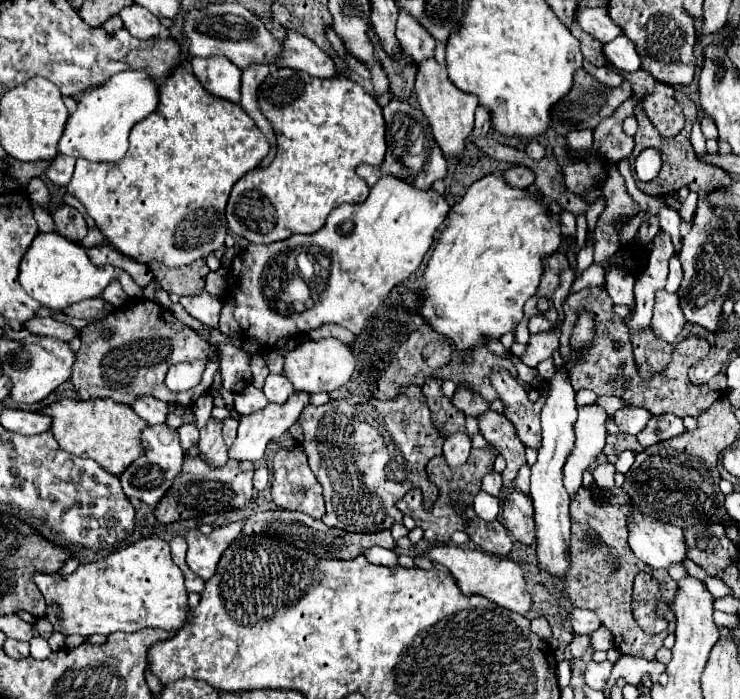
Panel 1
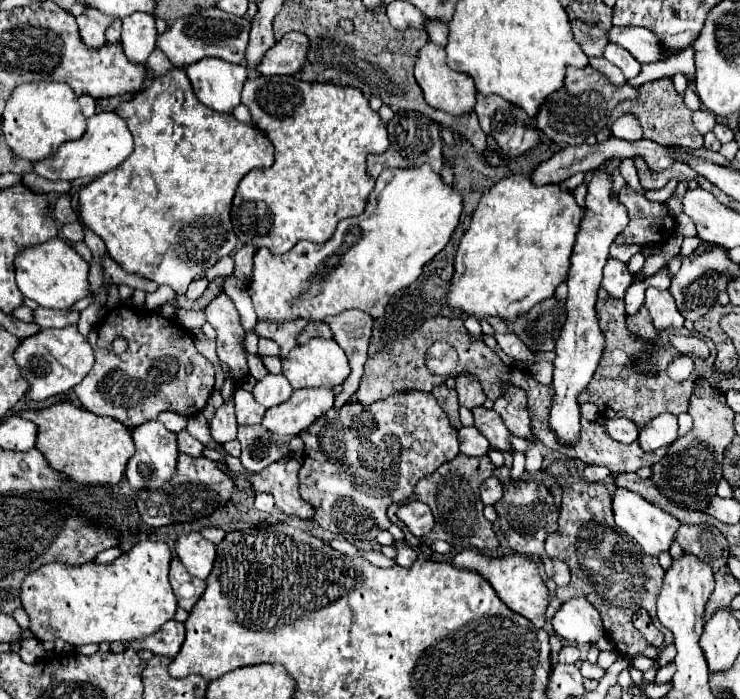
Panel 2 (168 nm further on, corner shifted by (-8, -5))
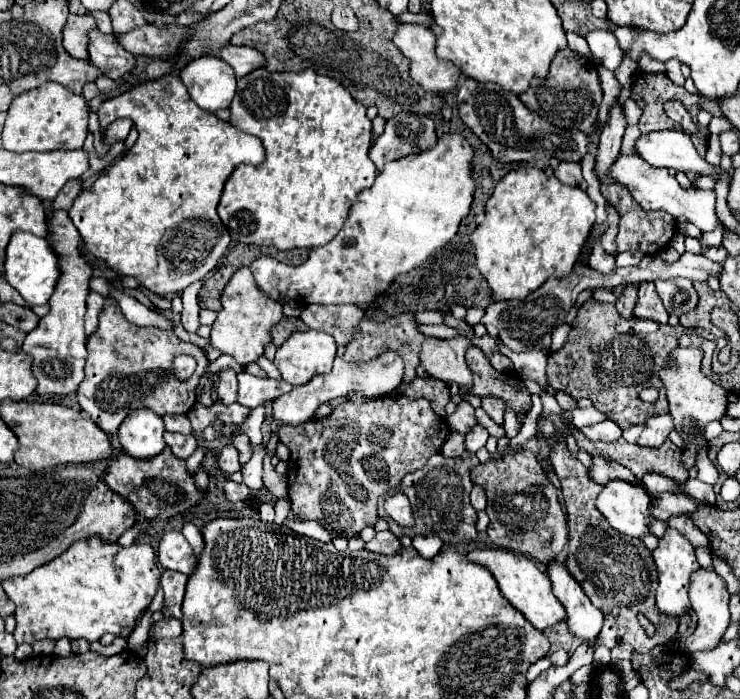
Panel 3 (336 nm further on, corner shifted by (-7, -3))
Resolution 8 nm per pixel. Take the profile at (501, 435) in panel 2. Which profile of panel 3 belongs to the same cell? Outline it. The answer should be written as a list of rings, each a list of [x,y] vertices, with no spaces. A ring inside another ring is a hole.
[[[463,400],[463,402],[457,404],[457,410],[451,416],[445,418],[445,422],[449,424],[451,430],[461,432],[461,434],[467,434],[477,424],[477,418],[473,414],[473,406]]]

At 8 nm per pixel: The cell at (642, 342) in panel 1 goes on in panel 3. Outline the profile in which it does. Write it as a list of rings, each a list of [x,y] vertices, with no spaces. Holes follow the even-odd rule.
[[[627,284],[627,286],[621,290],[621,294],[619,294],[617,302],[615,302],[615,308],[619,310],[621,316],[625,316],[625,318],[631,318],[631,316],[633,316],[635,296],[637,296],[637,286],[635,286],[635,284]]]

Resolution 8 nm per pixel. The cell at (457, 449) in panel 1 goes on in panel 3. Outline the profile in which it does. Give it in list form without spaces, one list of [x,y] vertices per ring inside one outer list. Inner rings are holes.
[[[477,424],[477,426],[467,434],[467,440],[465,440],[465,442],[467,442],[467,450],[475,454],[479,448],[483,448],[483,446],[485,446],[487,438],[489,438],[487,428],[483,428],[481,424]]]

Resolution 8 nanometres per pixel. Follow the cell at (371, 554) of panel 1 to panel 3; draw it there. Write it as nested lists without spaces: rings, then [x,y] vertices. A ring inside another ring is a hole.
[[[285,518],[285,522],[293,532],[299,532],[299,534],[305,534],[309,538],[315,538],[315,540],[321,540],[321,542],[331,542],[331,534],[317,522],[305,522],[305,520],[297,520],[297,518]]]

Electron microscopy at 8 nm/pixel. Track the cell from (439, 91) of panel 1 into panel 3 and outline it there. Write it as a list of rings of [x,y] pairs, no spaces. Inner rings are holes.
[[[401,24],[393,36],[393,44],[411,62],[411,78],[427,92],[441,94],[457,88],[459,68],[437,58],[435,34],[423,24]]]

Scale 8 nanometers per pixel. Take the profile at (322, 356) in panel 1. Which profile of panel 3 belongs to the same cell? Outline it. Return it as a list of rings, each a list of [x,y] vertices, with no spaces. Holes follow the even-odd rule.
[[[319,330],[291,334],[275,354],[275,366],[291,386],[307,384],[315,374],[331,370],[337,346],[333,336]]]

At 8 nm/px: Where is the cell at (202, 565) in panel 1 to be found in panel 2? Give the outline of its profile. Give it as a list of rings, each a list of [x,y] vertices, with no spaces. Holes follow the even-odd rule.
[[[190,532],[178,538],[176,554],[192,576],[206,580],[216,560],[216,548],[218,546],[206,540],[200,532]]]

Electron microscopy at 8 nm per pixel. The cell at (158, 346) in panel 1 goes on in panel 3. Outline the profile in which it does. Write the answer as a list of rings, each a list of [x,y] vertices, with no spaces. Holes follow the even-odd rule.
[[[105,302],[103,310],[99,314],[97,330],[89,336],[87,352],[89,352],[89,356],[87,356],[87,364],[85,364],[85,380],[77,390],[77,400],[79,400],[81,410],[87,412],[91,416],[91,420],[107,434],[117,432],[119,424],[125,420],[125,416],[131,408],[153,408],[153,412],[159,416],[163,416],[163,414],[185,414],[197,402],[195,390],[197,390],[201,374],[205,372],[205,366],[209,364],[203,348],[189,344],[189,342],[181,342],[171,330],[133,326],[131,322],[125,320],[119,306],[109,304],[109,302]],[[179,354],[189,354],[197,360],[197,370],[187,382],[179,382],[171,372],[171,362]]]

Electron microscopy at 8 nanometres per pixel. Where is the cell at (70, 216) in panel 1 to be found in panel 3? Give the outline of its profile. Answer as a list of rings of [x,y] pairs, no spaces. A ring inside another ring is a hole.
[[[79,178],[69,180],[69,182],[59,190],[57,198],[53,200],[53,208],[55,208],[55,210],[69,210],[79,192],[81,192],[81,180],[79,180]]]

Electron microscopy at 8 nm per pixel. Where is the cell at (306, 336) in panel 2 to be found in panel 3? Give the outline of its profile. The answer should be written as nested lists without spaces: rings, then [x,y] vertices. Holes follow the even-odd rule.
[[[283,318],[277,326],[271,328],[271,342],[275,346],[281,346],[293,332],[297,330],[305,330],[307,326],[299,320],[299,318]]]

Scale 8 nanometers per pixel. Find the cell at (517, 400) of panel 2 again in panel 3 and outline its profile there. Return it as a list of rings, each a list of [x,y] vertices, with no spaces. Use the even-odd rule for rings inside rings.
[[[483,396],[481,398],[481,408],[489,414],[489,418],[497,424],[503,424],[503,412],[505,412],[505,404],[501,398],[497,396]]]

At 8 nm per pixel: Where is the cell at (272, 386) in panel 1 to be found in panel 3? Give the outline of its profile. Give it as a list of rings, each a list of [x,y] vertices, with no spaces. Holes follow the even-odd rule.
[[[247,372],[237,374],[237,402],[245,408],[255,408],[267,400],[275,400],[285,392],[291,392],[291,384],[285,380],[271,380],[271,378],[255,378]]]

